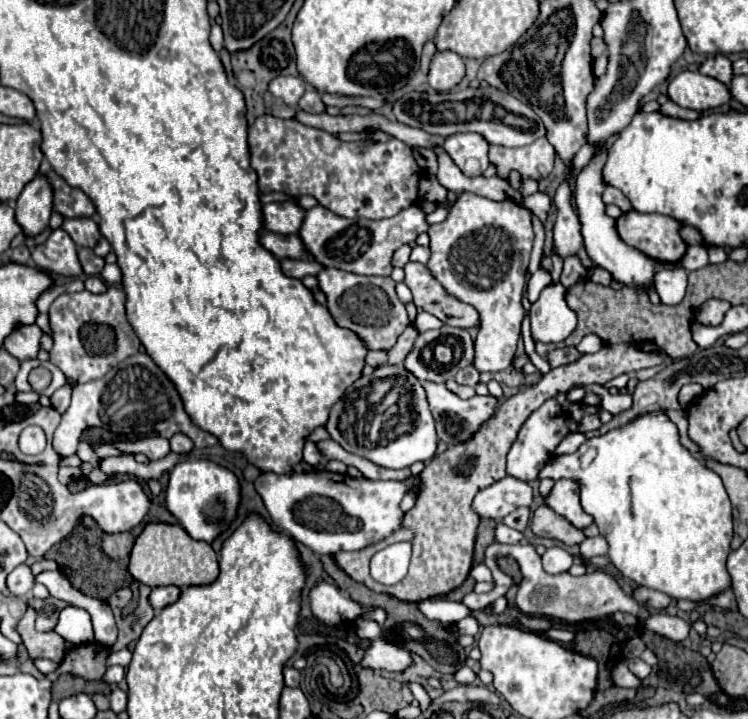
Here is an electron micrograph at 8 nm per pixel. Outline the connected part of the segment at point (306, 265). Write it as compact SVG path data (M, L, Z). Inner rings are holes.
M292 258L280 260L280 268L282 268L284 276L290 276L290 278L316 276L322 270L322 266L318 262L312 262L312 260L292 260Z

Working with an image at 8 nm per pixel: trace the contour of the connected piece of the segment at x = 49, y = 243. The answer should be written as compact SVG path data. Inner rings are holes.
M56 228L50 232L48 240L32 250L32 260L38 268L44 268L60 276L80 276L82 268L76 256L76 244L62 230Z

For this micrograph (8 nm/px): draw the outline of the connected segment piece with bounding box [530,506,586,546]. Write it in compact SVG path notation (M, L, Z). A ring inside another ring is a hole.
M538 506L532 512L532 520L530 520L530 528L536 536L540 538L552 538L552 540L560 540L566 546L574 546L580 544L586 536L582 530L576 530L570 522L566 522L562 516L558 516L556 512L552 512L548 506Z

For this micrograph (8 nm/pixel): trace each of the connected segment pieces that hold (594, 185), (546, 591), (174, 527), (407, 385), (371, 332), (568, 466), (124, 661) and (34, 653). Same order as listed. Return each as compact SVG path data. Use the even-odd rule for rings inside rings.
M600 150L592 162L580 172L576 174L576 190L574 190L574 204L582 222L582 236L584 236L584 244L586 244L586 252L590 254L590 258L594 260L596 266L612 272L612 278L624 282L626 286L632 288L644 288L646 284L652 284L652 276L658 268L662 266L672 266L672 264L662 264L656 262L648 256L644 256L642 252L638 252L636 248L626 246L620 236L616 234L616 226L614 226L614 218L604 214L604 202L602 202L602 192L606 188L604 180L602 180L602 166L606 160L606 152Z
M492 542L486 552L484 552L484 564L492 570L494 582L496 582L496 556L498 554L506 554L512 556L522 570L522 582L518 586L518 598L516 604L524 614L530 616L546 616L546 618L556 618L556 620L564 620L564 622L584 622L584 620L596 620L596 618L606 618L612 616L614 612L628 612L632 616L636 616L640 622L648 620L650 610L644 608L642 604L638 604L630 594L626 594L620 584L606 572L590 572L584 576L572 576L568 572L558 574L558 576L550 576L544 572L540 556L536 554L534 546L530 544L514 544L514 546L506 546L506 544L498 544Z
M148 524L136 538L130 554L128 572L150 588L160 586L208 586L218 576L218 556L208 542L192 540L178 524Z
M381 365L370 376L362 376L356 380L346 396L332 406L330 418L326 422L326 430L332 440L336 440L344 450L354 452L358 456L364 456L366 460L372 460L374 464L380 464L382 468L408 468L414 462L430 462L436 454L436 430L434 430L434 418L428 412L426 404L426 392L422 390L422 383L418 382L414 375L406 370L401 370L396 365ZM397 372L405 372L398 380L387 378L396 375ZM374 379L380 379L378 382ZM418 396L418 400L414 400Z
M324 268L318 274L318 288L326 294L326 308L338 326L352 330L368 350L388 350L400 332L408 326L404 304L394 292L396 282L382 276L358 276L336 268Z
M654 410L654 412L644 412L640 416L636 416L634 420L626 422L624 426L618 426L602 436L594 436L594 438L588 438L576 452L572 454L564 454L564 456L556 456L552 458L544 468L542 472L538 474L538 480L542 478L552 478L552 480L558 480L558 478L568 478L568 480L574 480L578 482L578 488L580 488L580 500L582 500L582 508L586 514L590 514L594 518L594 524L598 526L600 530L600 536L606 538L610 550L608 550L608 556L612 560L612 564L630 580L634 580L636 584L640 586L646 586L646 588L654 588L658 592L664 592L668 596L672 596L674 600L680 600L680 598L686 598L686 600L706 600L722 590L726 590L730 586L730 574L726 570L726 558L730 554L730 540L732 540L732 512L730 512L730 500L728 500L728 494L724 492L724 484L720 484L720 476L716 476L716 472L712 472L710 468L706 468L706 464L702 464L690 450L686 450L682 444L680 444L680 436L678 436L678 428L676 424L662 412L662 410Z
M124 648L124 650L118 650L118 652L114 652L110 658L108 658L108 664L110 666L114 666L114 664L120 664L120 666L128 666L130 664L130 660L132 660L132 654Z
M30 606L28 612L20 618L16 630L22 636L22 642L28 650L28 654L32 658L50 658L54 662L60 662L64 656L64 640L54 634L54 632L38 632L34 628L34 620L36 620L36 610Z

